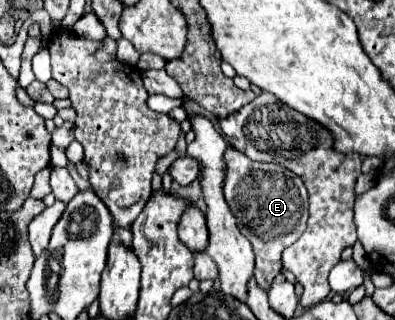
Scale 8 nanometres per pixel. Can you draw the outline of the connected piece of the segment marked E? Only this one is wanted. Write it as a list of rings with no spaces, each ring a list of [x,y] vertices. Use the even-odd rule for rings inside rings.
[[[228,148],[224,152],[226,176],[224,176],[224,200],[232,210],[240,232],[250,240],[256,254],[254,278],[260,288],[268,292],[272,278],[282,270],[282,250],[294,244],[306,230],[308,220],[308,194],[302,180],[288,168],[274,162],[254,162],[242,152]]]

